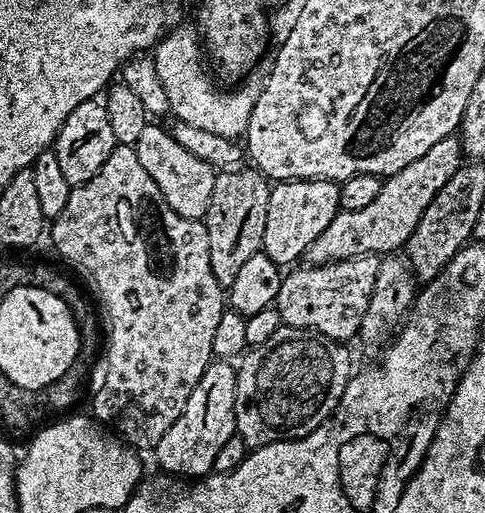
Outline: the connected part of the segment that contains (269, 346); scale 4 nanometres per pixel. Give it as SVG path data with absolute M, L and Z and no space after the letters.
M281 324L266 342L251 346L239 358L236 369L236 436L253 450L279 441L296 441L325 424L335 414L353 372L344 349L347 348L341 342L318 331L285 324Z

